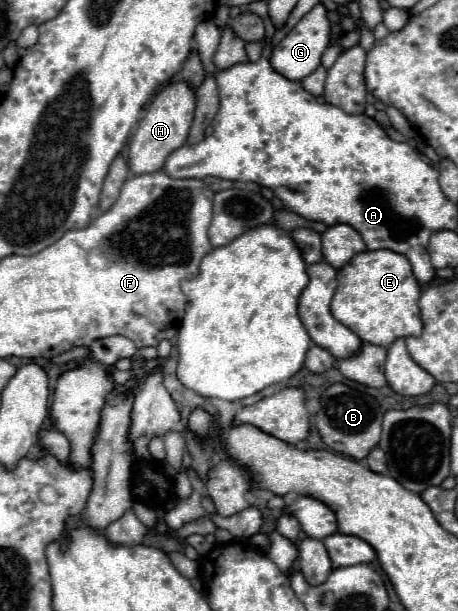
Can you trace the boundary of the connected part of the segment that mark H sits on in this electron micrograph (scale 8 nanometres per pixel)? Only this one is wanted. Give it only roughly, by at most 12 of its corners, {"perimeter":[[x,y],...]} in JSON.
{"perimeter":[[167,84],[129,142],[129,168],[149,174],[187,142],[195,92]]}

